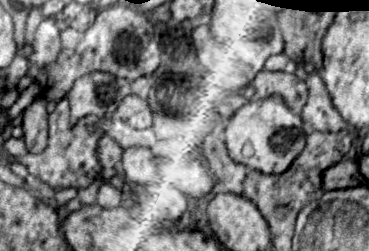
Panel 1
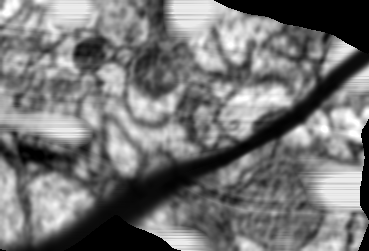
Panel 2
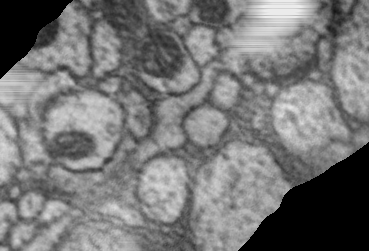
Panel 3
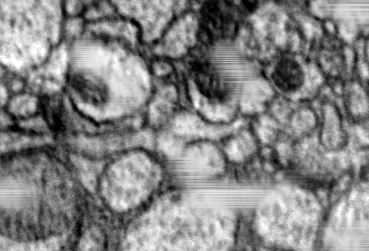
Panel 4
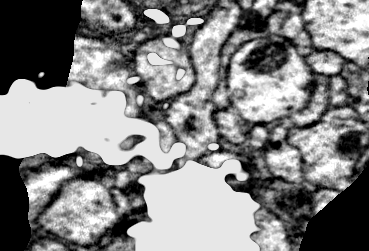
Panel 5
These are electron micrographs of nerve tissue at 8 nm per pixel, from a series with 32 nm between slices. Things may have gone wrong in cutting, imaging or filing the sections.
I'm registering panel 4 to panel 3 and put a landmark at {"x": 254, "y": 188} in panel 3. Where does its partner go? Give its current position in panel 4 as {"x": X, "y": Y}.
{"x": 201, "y": 240}

